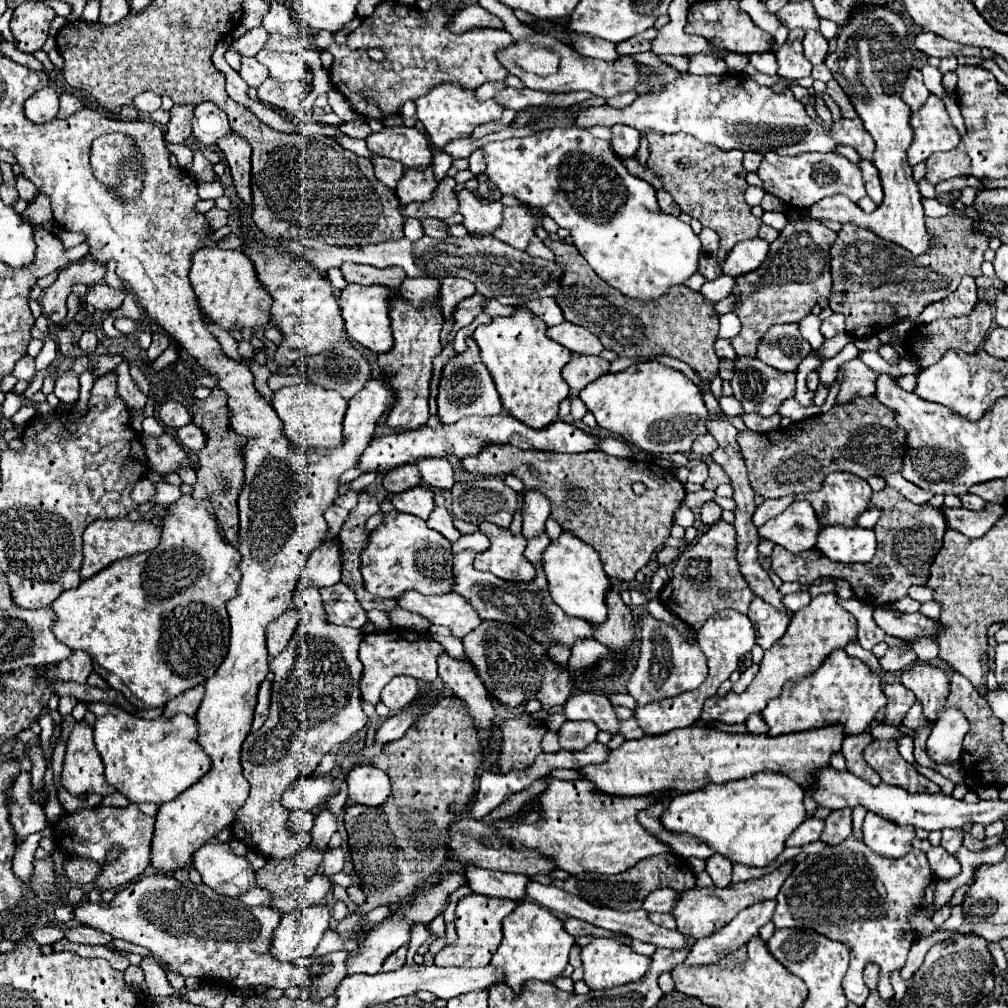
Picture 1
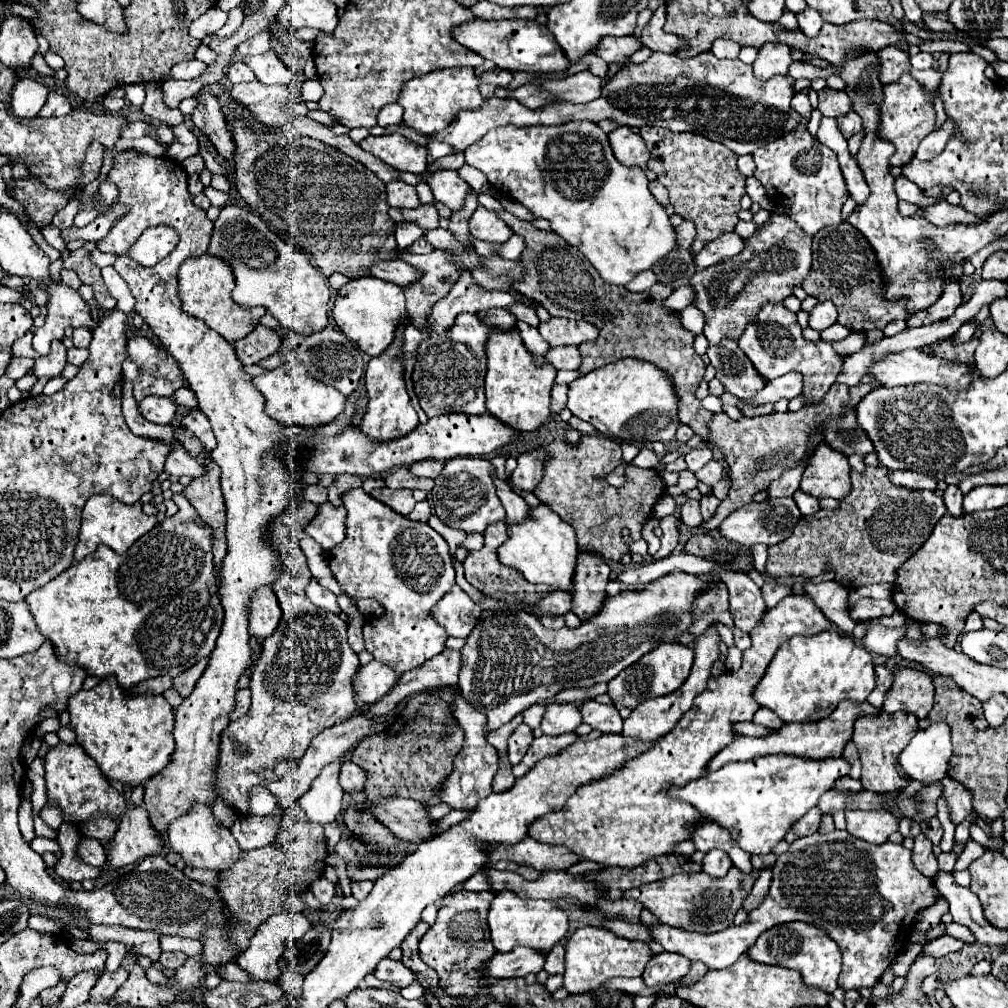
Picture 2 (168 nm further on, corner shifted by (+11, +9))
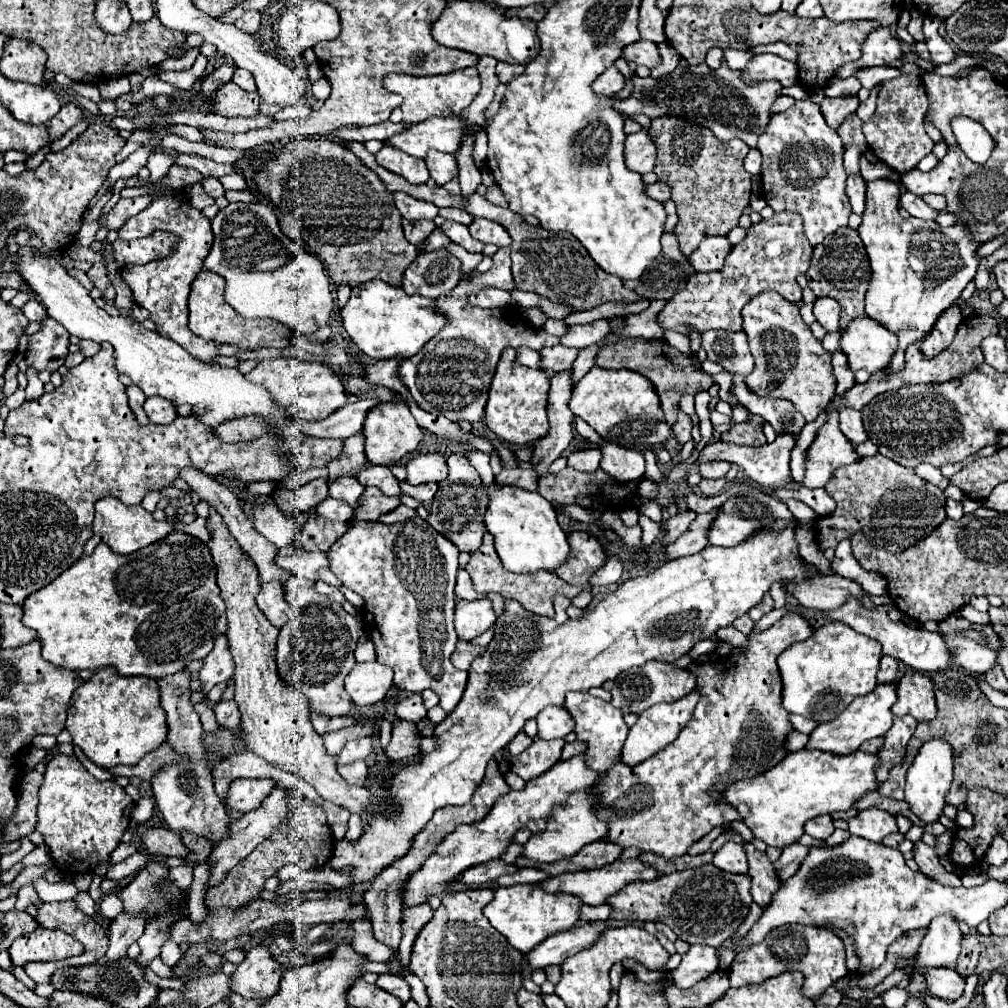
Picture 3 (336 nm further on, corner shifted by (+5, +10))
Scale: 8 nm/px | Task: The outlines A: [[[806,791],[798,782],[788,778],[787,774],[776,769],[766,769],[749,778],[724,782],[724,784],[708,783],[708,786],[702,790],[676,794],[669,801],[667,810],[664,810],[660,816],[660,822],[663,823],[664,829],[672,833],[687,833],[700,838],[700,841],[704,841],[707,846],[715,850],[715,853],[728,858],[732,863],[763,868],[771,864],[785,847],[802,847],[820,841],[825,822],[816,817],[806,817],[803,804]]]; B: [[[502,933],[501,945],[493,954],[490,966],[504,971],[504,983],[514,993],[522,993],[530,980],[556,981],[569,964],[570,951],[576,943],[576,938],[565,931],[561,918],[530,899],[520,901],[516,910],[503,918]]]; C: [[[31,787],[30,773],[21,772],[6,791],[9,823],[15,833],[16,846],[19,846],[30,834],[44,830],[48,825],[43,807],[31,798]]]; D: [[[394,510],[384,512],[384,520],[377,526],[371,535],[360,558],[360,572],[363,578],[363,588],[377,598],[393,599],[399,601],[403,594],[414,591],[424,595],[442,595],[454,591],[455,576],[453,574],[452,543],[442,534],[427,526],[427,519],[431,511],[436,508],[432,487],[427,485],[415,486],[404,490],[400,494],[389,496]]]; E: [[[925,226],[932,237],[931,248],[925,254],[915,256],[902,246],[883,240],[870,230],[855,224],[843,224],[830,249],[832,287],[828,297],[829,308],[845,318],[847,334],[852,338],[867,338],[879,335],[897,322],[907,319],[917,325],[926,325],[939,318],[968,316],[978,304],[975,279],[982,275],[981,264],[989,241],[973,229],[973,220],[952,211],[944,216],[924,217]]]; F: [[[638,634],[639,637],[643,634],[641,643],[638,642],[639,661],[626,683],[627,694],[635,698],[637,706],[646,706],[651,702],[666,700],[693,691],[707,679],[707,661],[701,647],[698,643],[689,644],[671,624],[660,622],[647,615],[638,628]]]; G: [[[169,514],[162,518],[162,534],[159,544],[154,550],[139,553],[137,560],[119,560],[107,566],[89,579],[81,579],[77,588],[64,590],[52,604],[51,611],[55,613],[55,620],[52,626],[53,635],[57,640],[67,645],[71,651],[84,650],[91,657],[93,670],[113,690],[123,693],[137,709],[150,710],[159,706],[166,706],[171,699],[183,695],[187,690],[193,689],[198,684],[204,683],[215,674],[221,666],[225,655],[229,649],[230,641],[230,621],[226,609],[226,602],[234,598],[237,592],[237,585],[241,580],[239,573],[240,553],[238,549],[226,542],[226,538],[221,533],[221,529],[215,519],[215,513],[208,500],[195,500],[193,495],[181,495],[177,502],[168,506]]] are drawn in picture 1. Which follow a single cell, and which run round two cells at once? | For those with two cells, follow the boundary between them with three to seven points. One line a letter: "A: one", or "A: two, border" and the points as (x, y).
A: two, border (806, 817), (786, 838), (786, 846)
B: one
C: one
D: two, border (394, 509), (412, 513), (425, 521)
E: two, border (974, 279), (966, 274), (952, 292), (928, 305), (914, 321)
F: one
G: one

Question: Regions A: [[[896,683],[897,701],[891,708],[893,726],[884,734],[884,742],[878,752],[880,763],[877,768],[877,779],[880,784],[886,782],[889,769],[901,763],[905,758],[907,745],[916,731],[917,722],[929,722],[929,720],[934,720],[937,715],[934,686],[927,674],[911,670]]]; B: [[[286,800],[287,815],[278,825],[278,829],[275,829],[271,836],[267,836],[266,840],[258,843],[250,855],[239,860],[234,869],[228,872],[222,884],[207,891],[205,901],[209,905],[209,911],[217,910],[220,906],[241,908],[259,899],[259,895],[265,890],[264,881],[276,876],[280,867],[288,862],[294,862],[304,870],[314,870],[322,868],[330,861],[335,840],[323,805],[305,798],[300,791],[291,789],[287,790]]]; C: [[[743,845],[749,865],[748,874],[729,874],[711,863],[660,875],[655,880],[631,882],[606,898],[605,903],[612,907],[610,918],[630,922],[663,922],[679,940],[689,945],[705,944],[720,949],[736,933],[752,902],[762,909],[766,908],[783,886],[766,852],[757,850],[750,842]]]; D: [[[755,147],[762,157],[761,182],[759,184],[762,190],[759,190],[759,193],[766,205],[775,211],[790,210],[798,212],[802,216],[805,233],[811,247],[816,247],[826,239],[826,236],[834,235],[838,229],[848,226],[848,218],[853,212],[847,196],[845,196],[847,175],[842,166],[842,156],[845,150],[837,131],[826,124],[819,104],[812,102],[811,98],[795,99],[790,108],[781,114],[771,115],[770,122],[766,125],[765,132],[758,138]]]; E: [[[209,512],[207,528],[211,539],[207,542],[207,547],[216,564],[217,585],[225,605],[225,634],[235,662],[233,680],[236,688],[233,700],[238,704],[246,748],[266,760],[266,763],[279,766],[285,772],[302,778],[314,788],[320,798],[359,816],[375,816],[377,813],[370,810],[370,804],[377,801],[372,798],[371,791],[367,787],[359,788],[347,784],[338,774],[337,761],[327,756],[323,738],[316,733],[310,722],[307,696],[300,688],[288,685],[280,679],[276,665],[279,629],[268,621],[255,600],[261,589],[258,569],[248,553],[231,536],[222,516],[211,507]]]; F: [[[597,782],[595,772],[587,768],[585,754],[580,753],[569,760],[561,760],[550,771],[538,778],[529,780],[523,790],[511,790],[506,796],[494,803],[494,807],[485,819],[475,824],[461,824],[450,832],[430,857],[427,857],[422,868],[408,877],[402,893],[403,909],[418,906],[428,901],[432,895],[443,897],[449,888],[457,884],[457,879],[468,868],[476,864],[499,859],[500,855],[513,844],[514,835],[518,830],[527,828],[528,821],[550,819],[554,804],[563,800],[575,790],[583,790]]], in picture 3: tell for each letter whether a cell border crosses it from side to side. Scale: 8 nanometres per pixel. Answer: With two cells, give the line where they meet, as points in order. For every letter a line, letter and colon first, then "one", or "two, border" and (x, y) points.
A: two, border (892, 717), (908, 714), (917, 721)
B: one
C: two, border (748, 873), (750, 878), (750, 894), (753, 901)
D: one
E: one
F: one

